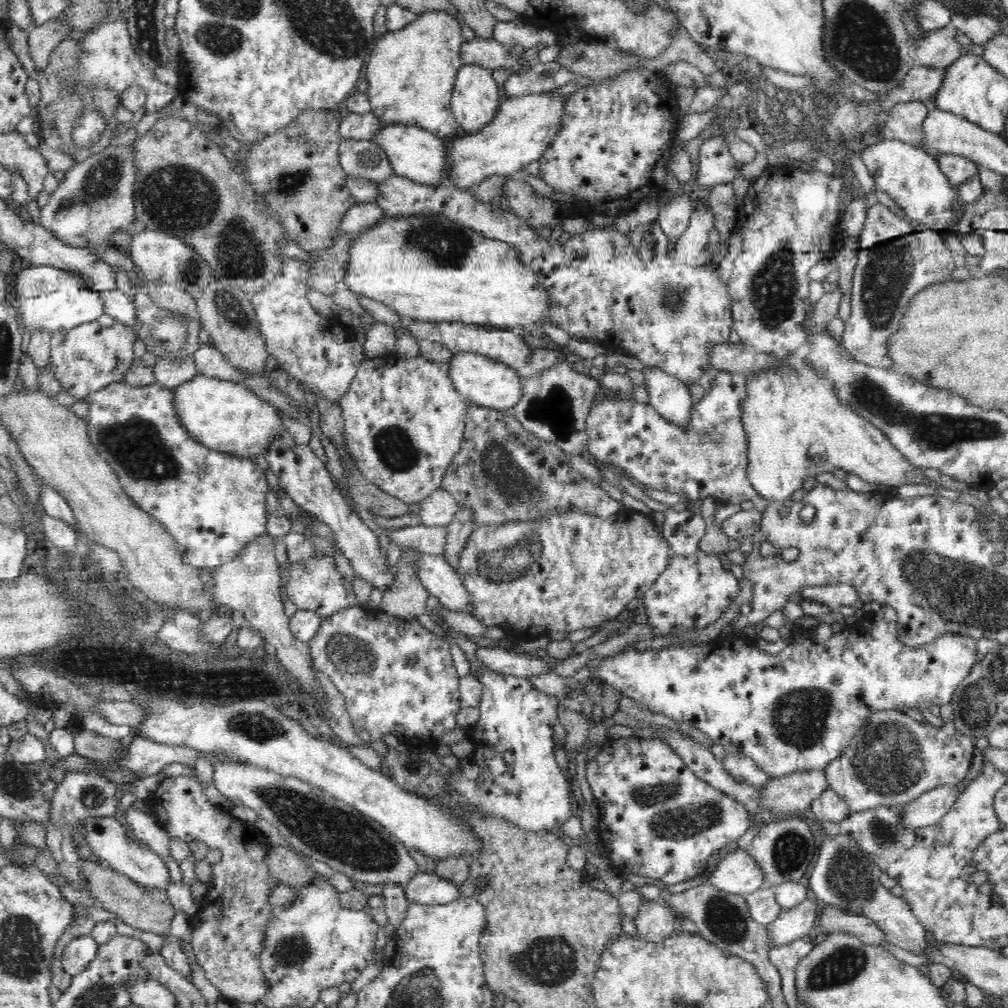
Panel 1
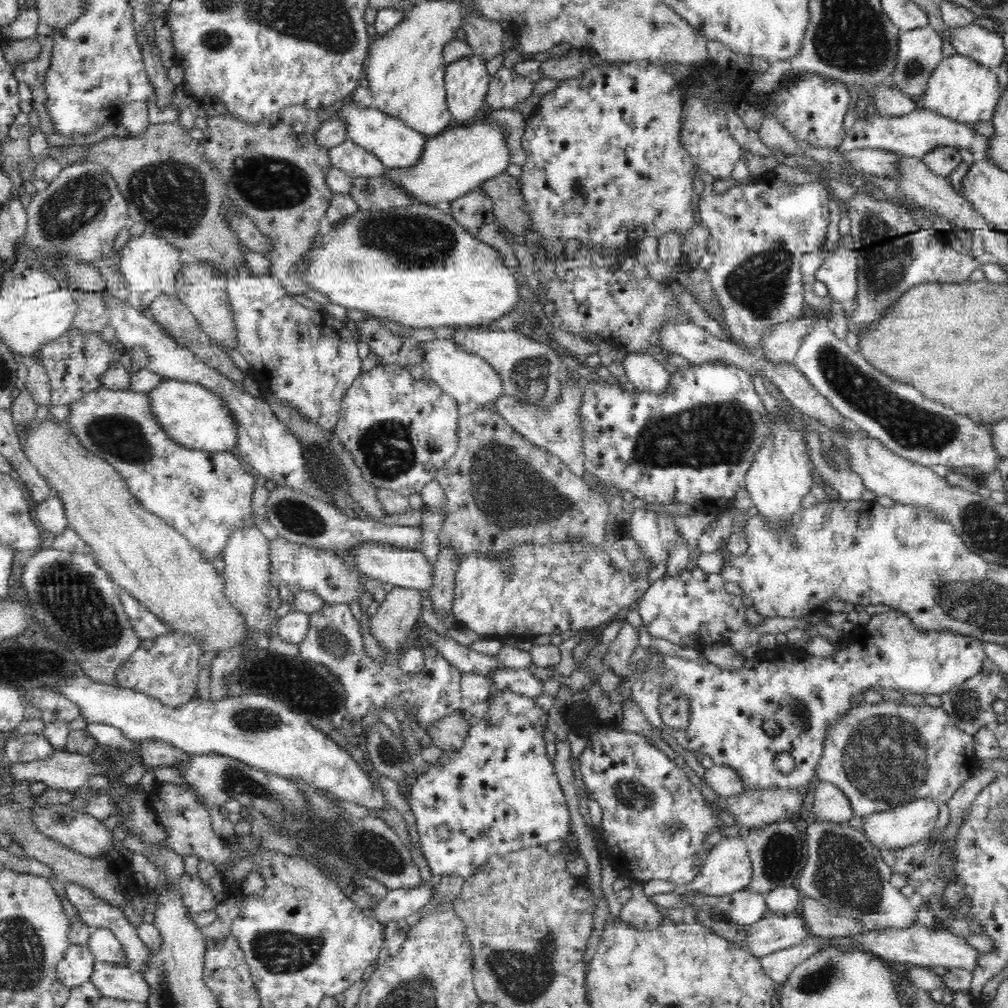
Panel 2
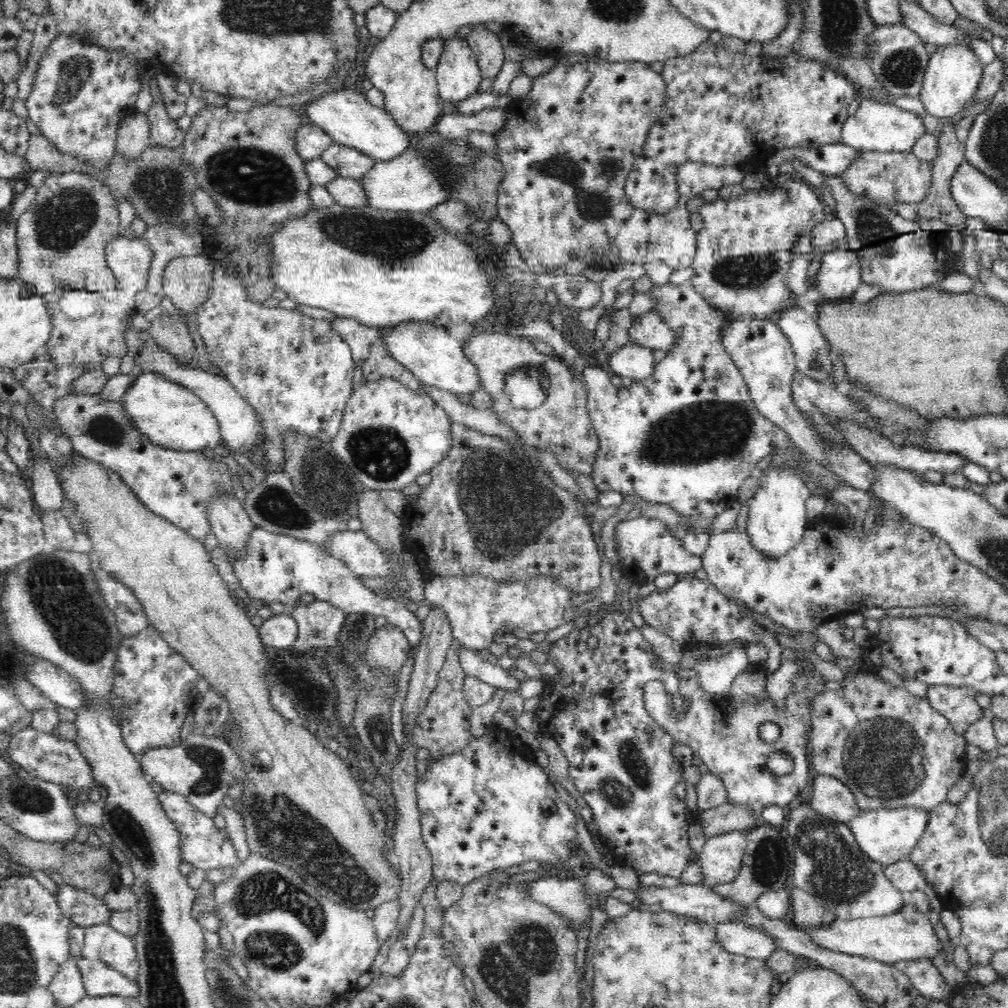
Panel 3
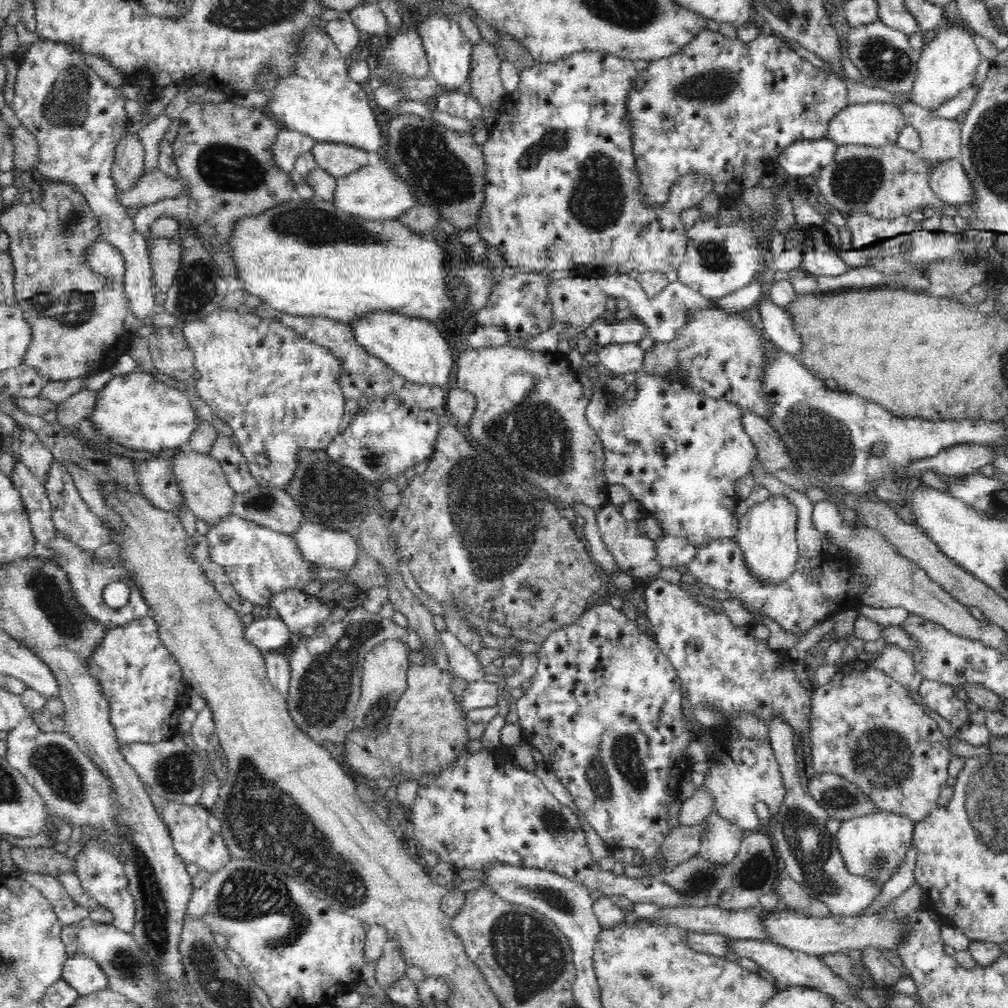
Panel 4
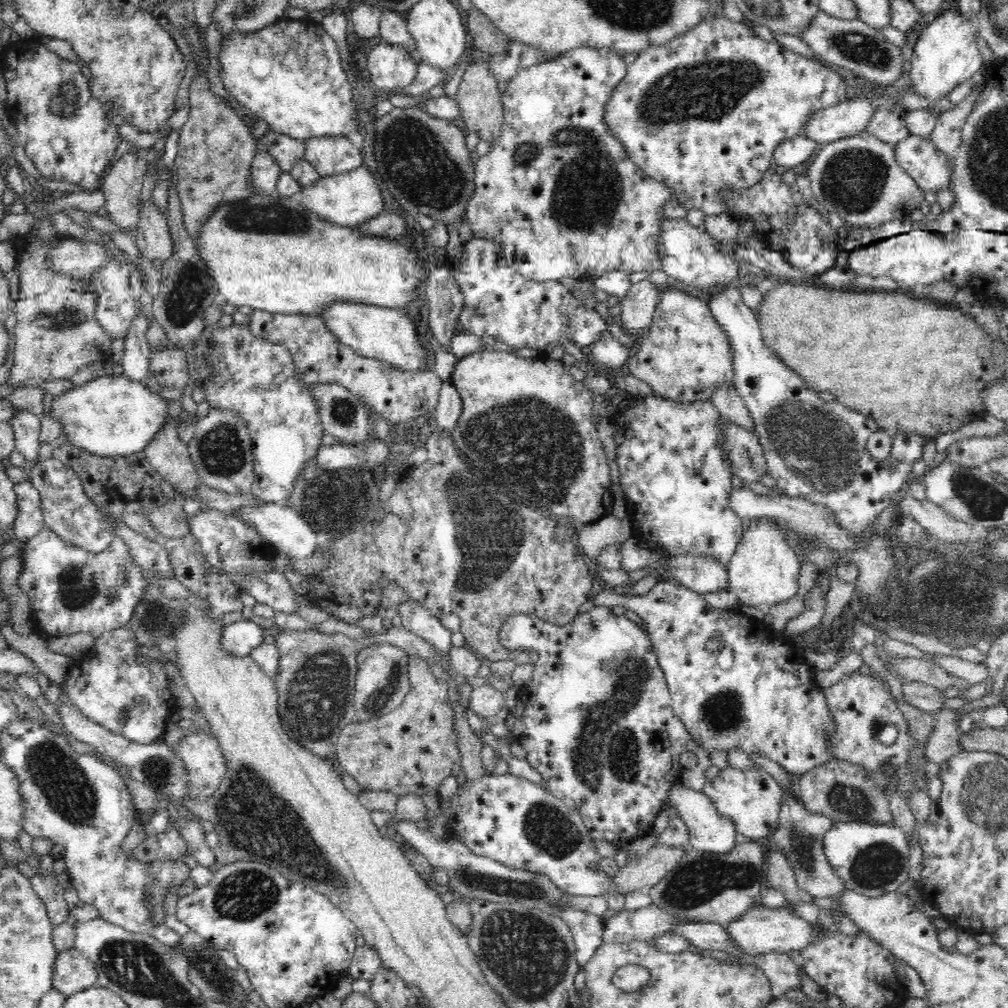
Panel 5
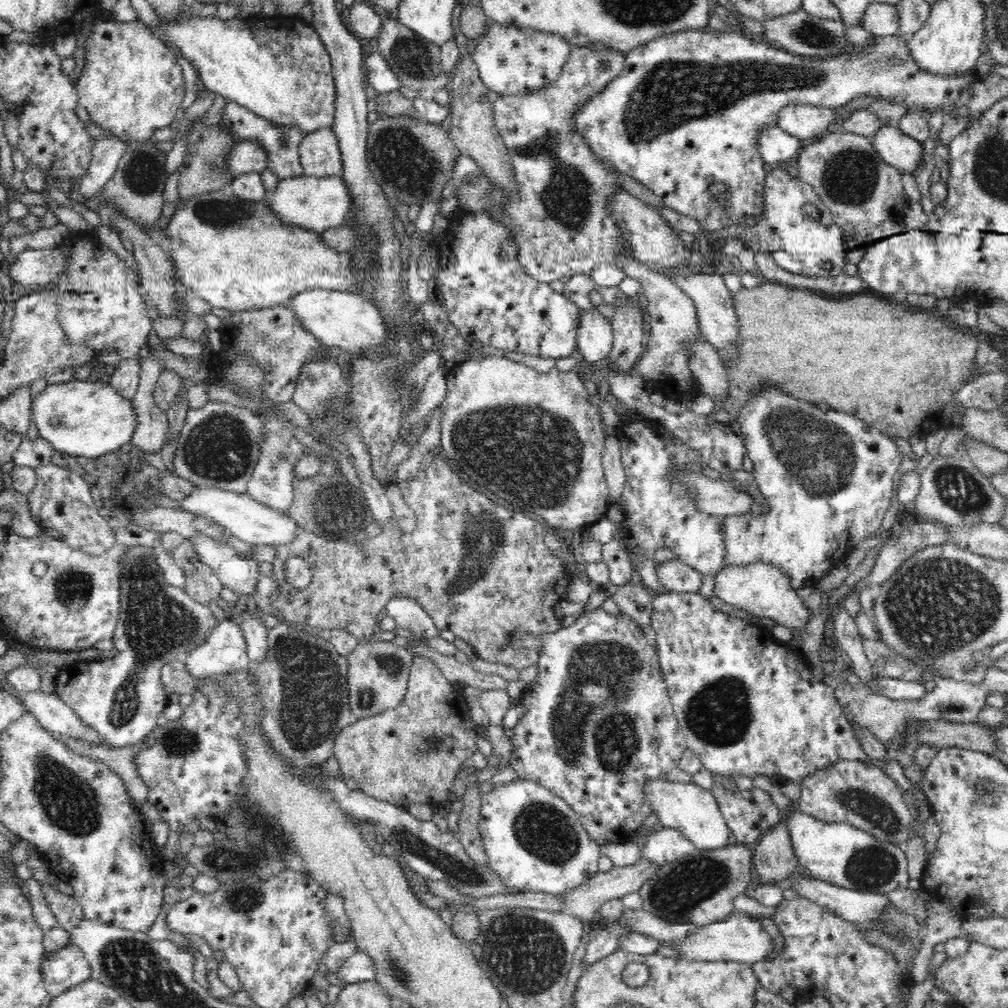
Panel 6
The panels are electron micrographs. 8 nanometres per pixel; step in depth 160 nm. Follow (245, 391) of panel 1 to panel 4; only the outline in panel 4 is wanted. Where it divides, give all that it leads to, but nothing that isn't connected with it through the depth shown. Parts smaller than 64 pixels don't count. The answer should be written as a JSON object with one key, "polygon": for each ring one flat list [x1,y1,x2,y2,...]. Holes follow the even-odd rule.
{"polygon":[[130,372,116,376,100,390,98,408,90,415,100,433,114,437,114,442,134,450,181,450,200,426,200,418,194,408,193,398,178,388,166,386,153,374]]}

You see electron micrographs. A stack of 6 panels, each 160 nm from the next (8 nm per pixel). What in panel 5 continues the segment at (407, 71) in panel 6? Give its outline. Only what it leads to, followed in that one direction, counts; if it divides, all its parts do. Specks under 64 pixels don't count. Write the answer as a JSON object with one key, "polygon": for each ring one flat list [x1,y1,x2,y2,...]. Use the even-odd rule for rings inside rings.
{"polygon":[[383,9,379,28,379,36,386,44,404,45,410,55,419,57,414,37,407,27,406,14,394,10]]}

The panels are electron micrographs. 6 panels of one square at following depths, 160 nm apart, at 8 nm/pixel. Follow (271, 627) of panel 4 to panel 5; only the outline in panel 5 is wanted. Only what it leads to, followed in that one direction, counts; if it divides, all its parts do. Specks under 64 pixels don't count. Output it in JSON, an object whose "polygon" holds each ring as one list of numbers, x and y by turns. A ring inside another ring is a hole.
{"polygon":[[235,622,225,629,222,642,226,649,236,655,250,655,254,648,273,638,263,627,254,622]]}

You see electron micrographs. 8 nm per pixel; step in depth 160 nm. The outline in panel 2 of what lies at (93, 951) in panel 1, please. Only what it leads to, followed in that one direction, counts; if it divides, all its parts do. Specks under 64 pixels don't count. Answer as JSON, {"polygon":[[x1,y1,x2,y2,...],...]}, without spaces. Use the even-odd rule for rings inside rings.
{"polygon":[[88,942,84,944,71,944,58,962,56,978,73,989,91,978,95,972,96,960]]}

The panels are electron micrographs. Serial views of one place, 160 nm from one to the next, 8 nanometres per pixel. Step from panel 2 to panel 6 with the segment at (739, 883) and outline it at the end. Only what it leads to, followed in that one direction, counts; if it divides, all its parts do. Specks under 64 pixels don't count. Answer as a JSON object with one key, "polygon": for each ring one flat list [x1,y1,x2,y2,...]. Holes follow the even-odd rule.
{"polygon":[[666,778,648,781,644,785,652,813,662,827,678,830,696,845,696,849,717,850,732,843,732,833,712,792,701,789,694,783,673,782]]}

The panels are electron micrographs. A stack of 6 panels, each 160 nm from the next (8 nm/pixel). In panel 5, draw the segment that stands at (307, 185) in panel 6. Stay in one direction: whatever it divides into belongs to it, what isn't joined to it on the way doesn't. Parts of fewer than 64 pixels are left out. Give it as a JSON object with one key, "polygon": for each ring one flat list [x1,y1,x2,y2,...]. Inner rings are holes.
{"polygon":[[363,166,350,170,349,173,323,177,318,184,310,188,302,188,301,194,308,209,318,213,326,221,342,226,356,227,386,212,386,200,382,196,380,182,376,180,376,175]]}

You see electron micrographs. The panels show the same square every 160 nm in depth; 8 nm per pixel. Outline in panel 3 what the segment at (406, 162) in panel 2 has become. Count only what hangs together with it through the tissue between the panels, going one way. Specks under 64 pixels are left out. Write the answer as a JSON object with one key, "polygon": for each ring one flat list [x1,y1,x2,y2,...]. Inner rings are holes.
{"polygon":[[357,84,338,92,320,95,318,99,302,106,308,122,314,123,333,136,336,144,354,148,375,161,388,162,401,157,410,148,410,136,394,117,383,108,372,106]]}

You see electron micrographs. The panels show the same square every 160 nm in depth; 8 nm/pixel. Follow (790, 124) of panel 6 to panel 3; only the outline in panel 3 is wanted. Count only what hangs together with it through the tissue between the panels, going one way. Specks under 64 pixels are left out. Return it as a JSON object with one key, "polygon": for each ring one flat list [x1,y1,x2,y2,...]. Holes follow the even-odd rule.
{"polygon":[[867,97,863,99,856,114,850,115,842,128,842,143,859,151,883,153,912,152,914,146,926,137,928,130,920,116,892,104,880,104]]}

